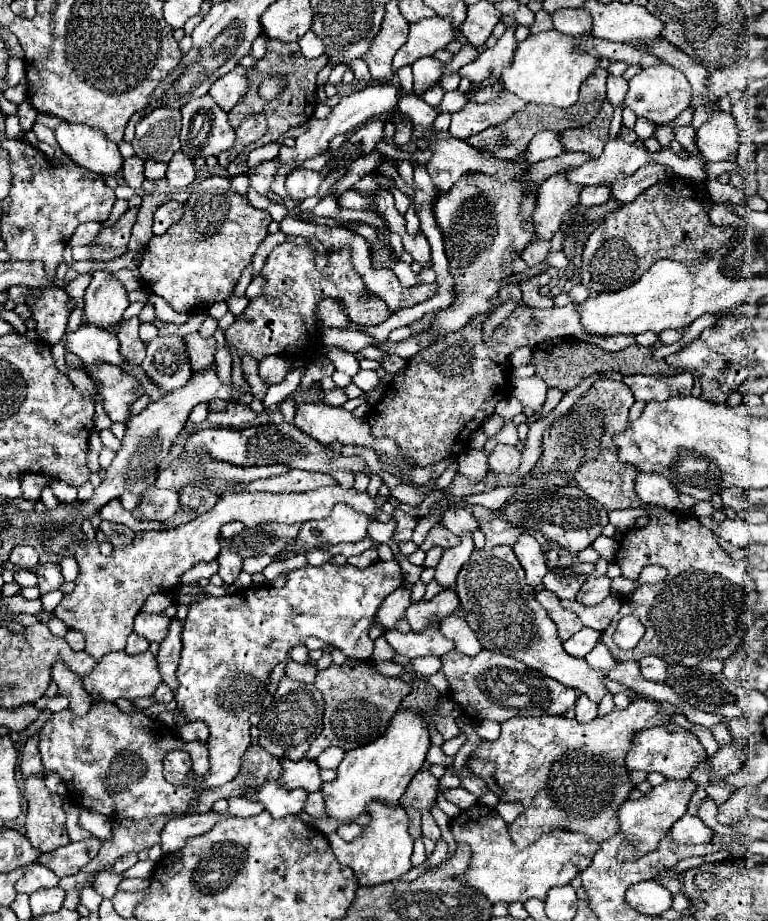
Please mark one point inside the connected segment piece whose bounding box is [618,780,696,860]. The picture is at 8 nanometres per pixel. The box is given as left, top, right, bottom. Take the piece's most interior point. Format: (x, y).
(644, 821)

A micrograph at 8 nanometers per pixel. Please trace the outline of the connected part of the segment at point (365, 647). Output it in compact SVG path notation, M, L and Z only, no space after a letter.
M396 560L374 562L368 568L356 568L350 564L336 566L326 562L322 566L304 566L288 572L284 588L274 586L252 586L254 590L234 592L222 598L204 596L194 602L188 610L182 630L182 660L178 664L176 676L180 688L176 692L176 704L182 714L192 720L202 720L210 728L208 752L210 770L200 788L214 788L230 782L242 764L242 754L250 746L250 714L258 712L262 698L266 696L266 678L276 668L278 662L288 662L290 648L304 644L306 636L316 636L320 640L338 640L338 648L356 660L368 660L374 650L374 642L368 638L368 628L380 608L382 600L402 586L402 572Z

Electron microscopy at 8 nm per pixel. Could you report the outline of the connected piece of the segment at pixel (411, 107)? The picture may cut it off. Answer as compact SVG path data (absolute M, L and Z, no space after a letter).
M414 94L402 96L398 102L400 112L407 112L414 126L414 135L420 139L439 115L436 108L428 105L422 98Z

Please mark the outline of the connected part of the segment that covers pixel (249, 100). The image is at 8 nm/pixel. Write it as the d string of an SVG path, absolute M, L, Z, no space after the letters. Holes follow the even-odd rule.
M268 40L264 58L256 60L256 64L248 70L248 90L246 90L246 94L242 96L242 100L228 113L229 122L232 127L238 127L240 121L250 116L250 114L264 114L266 116L268 132L260 140L256 140L252 144L252 150L258 148L258 146L264 146L268 142L276 142L290 128L300 126L300 124L304 124L304 122L310 120L310 116L314 114L314 106L316 106L316 74L326 66L326 62L328 62L328 56L326 54L322 54L318 58L312 58L312 60L304 58L302 52L300 52L298 42ZM270 74L284 76L288 80L288 86L286 86L286 90L276 100L266 102L266 100L262 100L256 94L256 88Z

